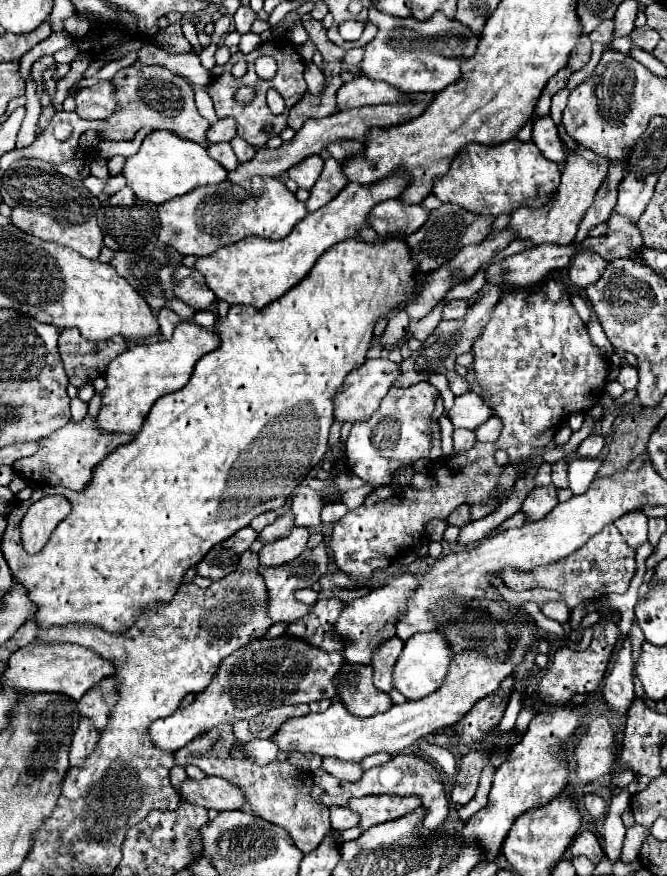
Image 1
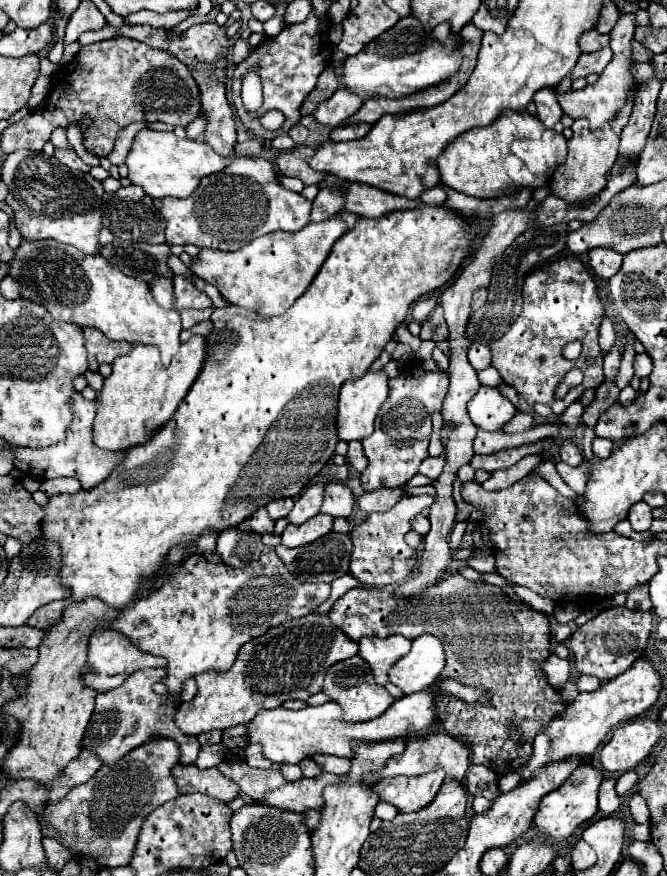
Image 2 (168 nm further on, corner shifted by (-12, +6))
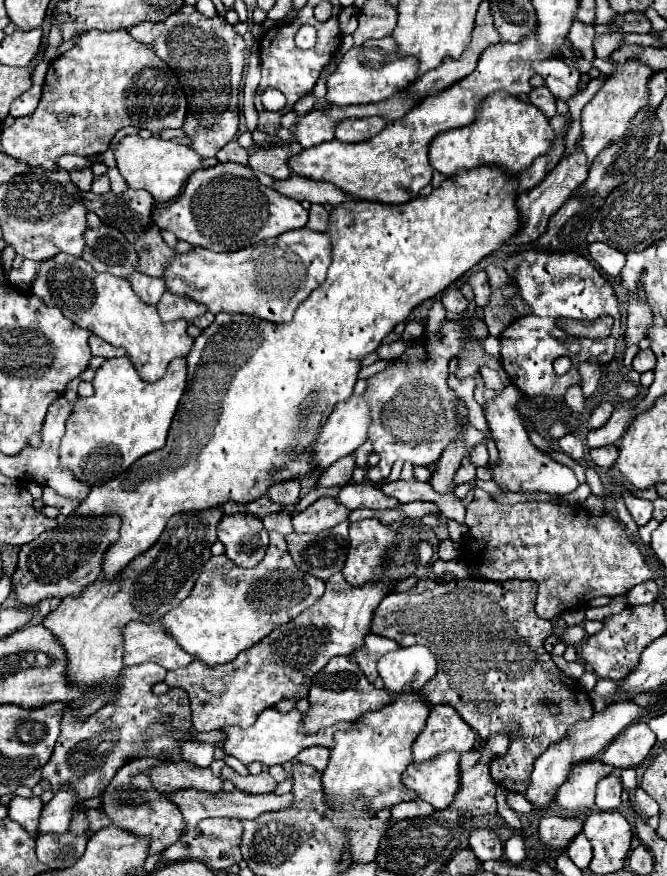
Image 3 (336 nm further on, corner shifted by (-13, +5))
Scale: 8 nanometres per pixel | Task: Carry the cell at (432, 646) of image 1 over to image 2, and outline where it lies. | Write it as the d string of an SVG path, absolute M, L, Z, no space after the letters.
M421 635L413 639L411 651L399 659L389 671L389 681L405 695L417 693L433 685L445 667L443 643L435 635Z

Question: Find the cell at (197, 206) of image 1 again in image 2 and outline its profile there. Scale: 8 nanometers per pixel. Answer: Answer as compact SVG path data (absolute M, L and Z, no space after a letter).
M235 157L231 165L225 167L221 173L203 179L187 199L165 197L165 199L157 199L155 207L163 213L167 221L165 235L169 245L197 245L197 247L209 247L219 251L235 251L251 243L253 239L273 231L289 231L289 233L299 231L309 223L309 213L311 213L311 201L307 201L301 193L285 189L277 179L275 167L261 157Z

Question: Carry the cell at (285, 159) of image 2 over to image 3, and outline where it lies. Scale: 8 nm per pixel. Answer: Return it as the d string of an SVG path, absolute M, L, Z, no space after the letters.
M296 141L290 144L276 144L272 148L258 148L250 156L250 168L260 170L276 180L286 180L292 174L288 168L288 158L292 154L299 154L302 150L302 146Z

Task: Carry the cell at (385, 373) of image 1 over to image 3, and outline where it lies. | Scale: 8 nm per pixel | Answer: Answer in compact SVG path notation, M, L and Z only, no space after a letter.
M352 396L348 402L342 402L334 408L314 448L316 472L324 472L336 460L354 454L358 446L364 444L368 436L368 404L362 396Z

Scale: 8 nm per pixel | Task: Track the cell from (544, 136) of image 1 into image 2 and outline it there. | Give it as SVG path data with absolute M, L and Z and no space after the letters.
M543 89L543 91L537 91L535 93L535 105L537 105L537 117L539 121L553 129L553 127L559 127L559 121L563 117L563 109L559 107L559 101L557 101L557 93L553 89Z

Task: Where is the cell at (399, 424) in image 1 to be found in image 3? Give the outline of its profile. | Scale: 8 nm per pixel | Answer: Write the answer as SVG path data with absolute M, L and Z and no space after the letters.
M444 320L436 334L424 332L414 340L416 346L408 348L428 348L426 360L404 362L396 358L390 366L366 380L364 398L370 406L370 428L368 440L374 452L380 454L380 462L368 468L368 478L378 484L388 478L392 464L396 460L412 462L414 466L426 466L440 458L440 452L456 436L456 392L446 384L448 362L460 358L464 350L464 330L458 320Z

